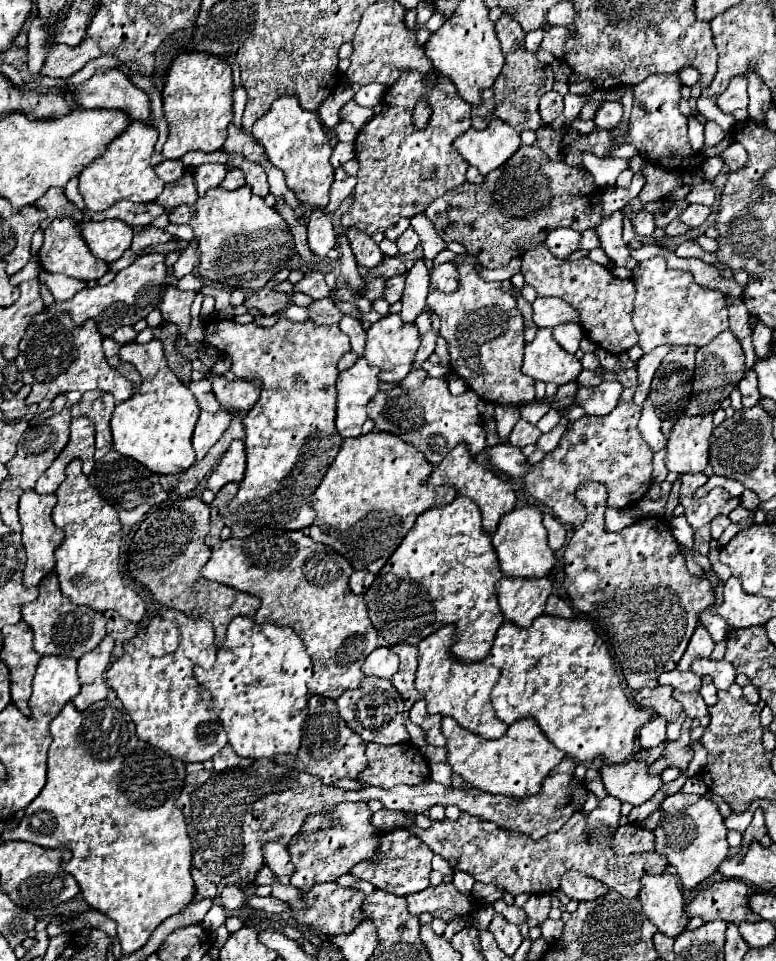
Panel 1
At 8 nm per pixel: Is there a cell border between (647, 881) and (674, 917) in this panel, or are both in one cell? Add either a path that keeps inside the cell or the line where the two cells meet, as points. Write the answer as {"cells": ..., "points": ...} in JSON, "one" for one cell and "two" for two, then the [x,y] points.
{"cells":"one","points":[[675,914]]}

